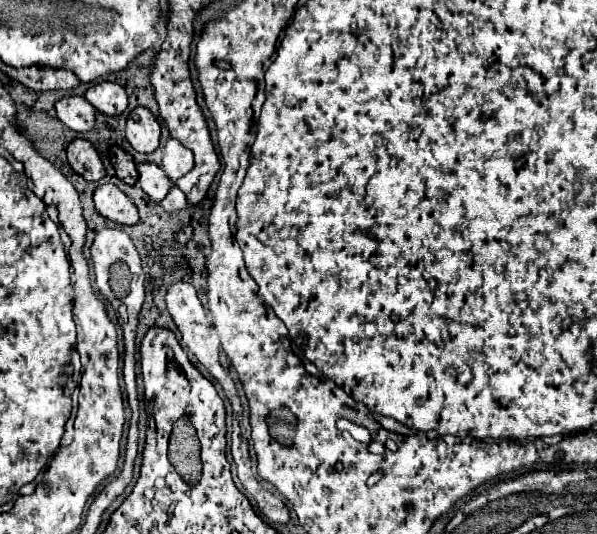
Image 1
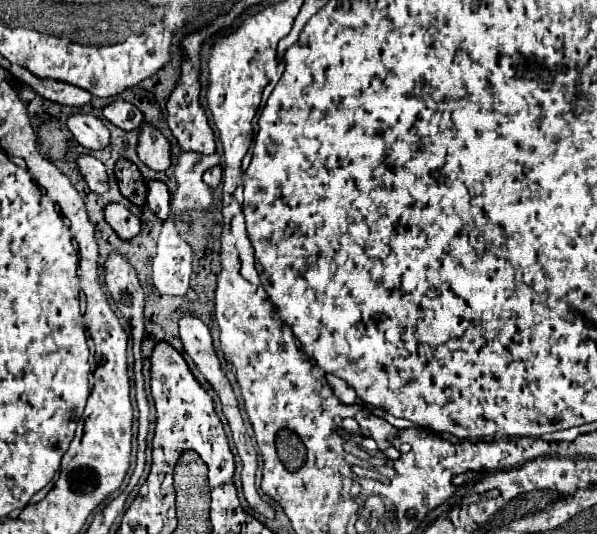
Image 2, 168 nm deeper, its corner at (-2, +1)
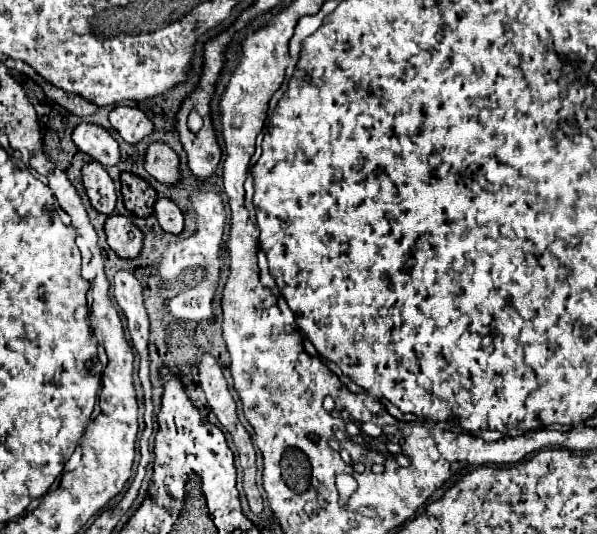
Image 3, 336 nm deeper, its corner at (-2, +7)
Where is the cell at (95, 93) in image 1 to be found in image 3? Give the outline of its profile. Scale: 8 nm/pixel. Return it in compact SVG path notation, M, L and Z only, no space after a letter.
M114 106L108 118L110 118L112 128L118 130L118 134L128 144L136 144L136 142L140 142L144 136L148 136L152 132L152 122L148 120L148 116L140 108Z

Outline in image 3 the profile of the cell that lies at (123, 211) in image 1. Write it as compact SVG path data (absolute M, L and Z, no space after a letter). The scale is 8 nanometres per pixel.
M110 214L104 230L106 230L106 236L108 236L108 246L112 250L116 250L118 256L136 258L140 254L144 236L128 216Z

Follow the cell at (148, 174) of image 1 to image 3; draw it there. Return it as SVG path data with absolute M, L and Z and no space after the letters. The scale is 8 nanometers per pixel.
M158 198L154 204L154 216L158 218L162 230L178 234L184 228L184 220L182 220L182 212L180 208L170 200L170 198Z

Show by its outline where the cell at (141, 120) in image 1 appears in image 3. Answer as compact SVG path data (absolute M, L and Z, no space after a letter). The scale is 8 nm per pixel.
M154 142L146 150L144 168L148 174L164 184L176 184L178 182L178 156L174 150L164 142Z

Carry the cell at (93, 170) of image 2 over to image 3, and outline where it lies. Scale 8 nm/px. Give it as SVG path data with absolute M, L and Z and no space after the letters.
M88 162L82 168L82 182L86 188L86 194L90 198L90 204L104 214L114 212L116 206L116 190L114 182L108 176L106 168L98 162Z

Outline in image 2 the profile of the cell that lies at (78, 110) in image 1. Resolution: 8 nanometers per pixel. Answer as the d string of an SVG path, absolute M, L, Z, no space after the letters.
M76 114L68 118L68 128L76 142L88 150L100 150L110 144L110 132L104 122L90 114Z

